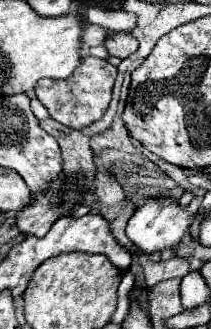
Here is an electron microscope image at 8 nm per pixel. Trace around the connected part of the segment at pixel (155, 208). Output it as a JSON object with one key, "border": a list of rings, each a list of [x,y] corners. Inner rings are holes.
{"border":[[[151,199],[133,213],[127,223],[127,237],[143,251],[153,253],[173,247],[193,223],[193,215],[175,199]]]}

